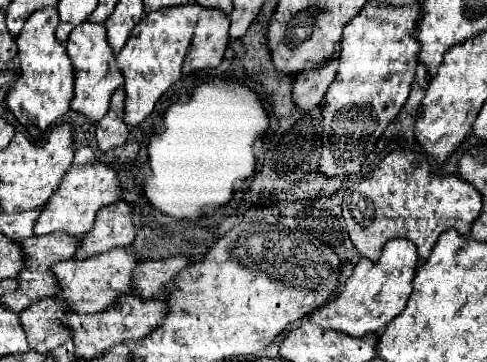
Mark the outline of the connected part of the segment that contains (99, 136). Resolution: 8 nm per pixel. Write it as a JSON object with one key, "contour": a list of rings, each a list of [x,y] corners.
{"contour":[[[116,90],[110,102],[108,114],[96,124],[96,140],[102,152],[122,146],[128,138],[128,126],[122,120],[124,114],[124,90]]]}

